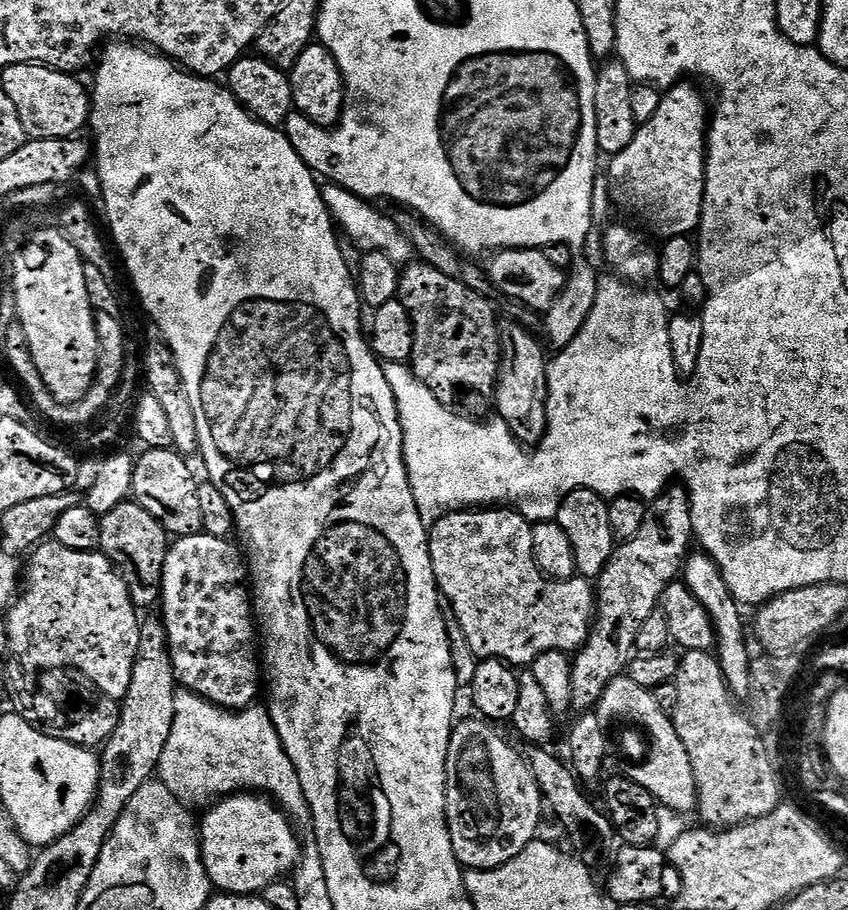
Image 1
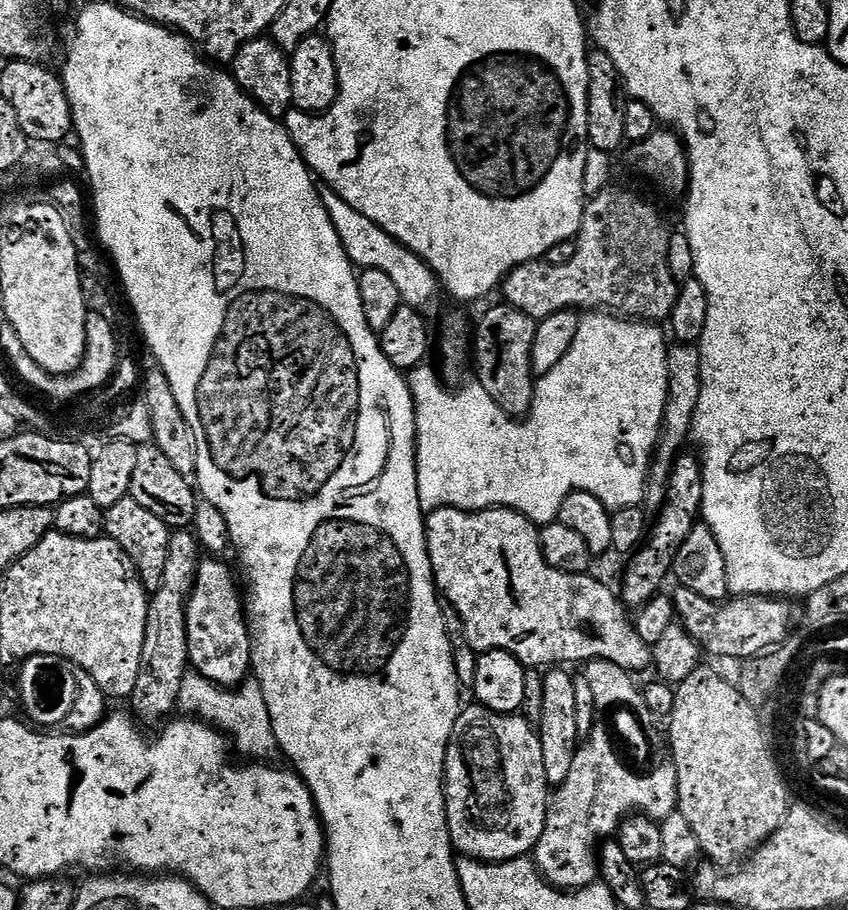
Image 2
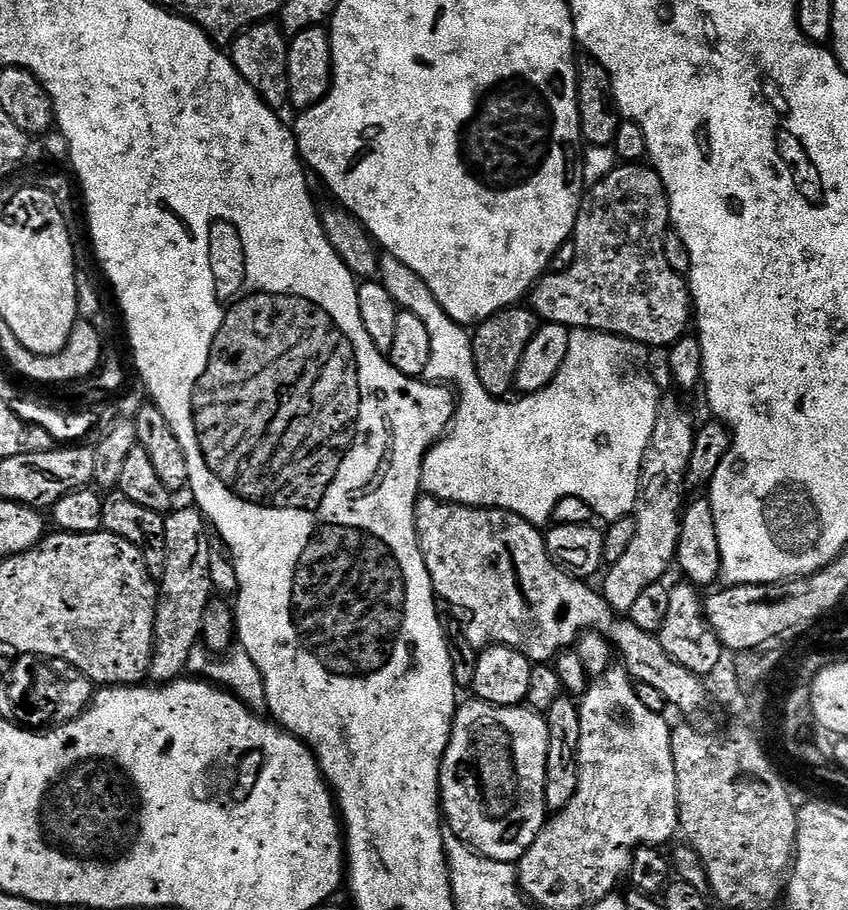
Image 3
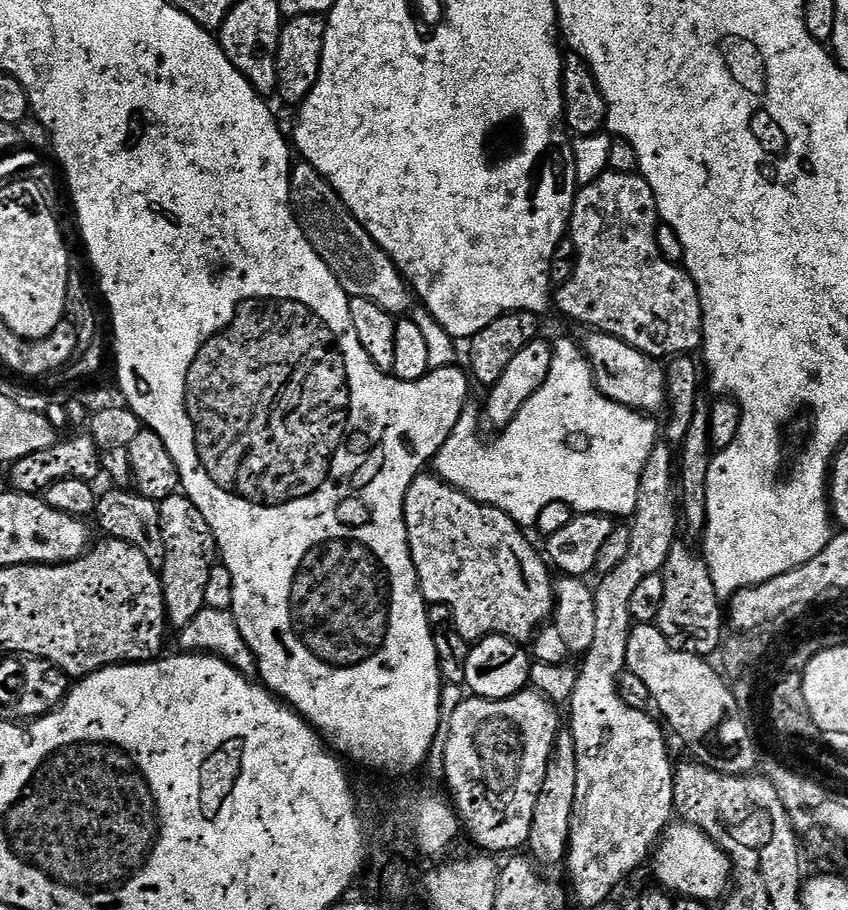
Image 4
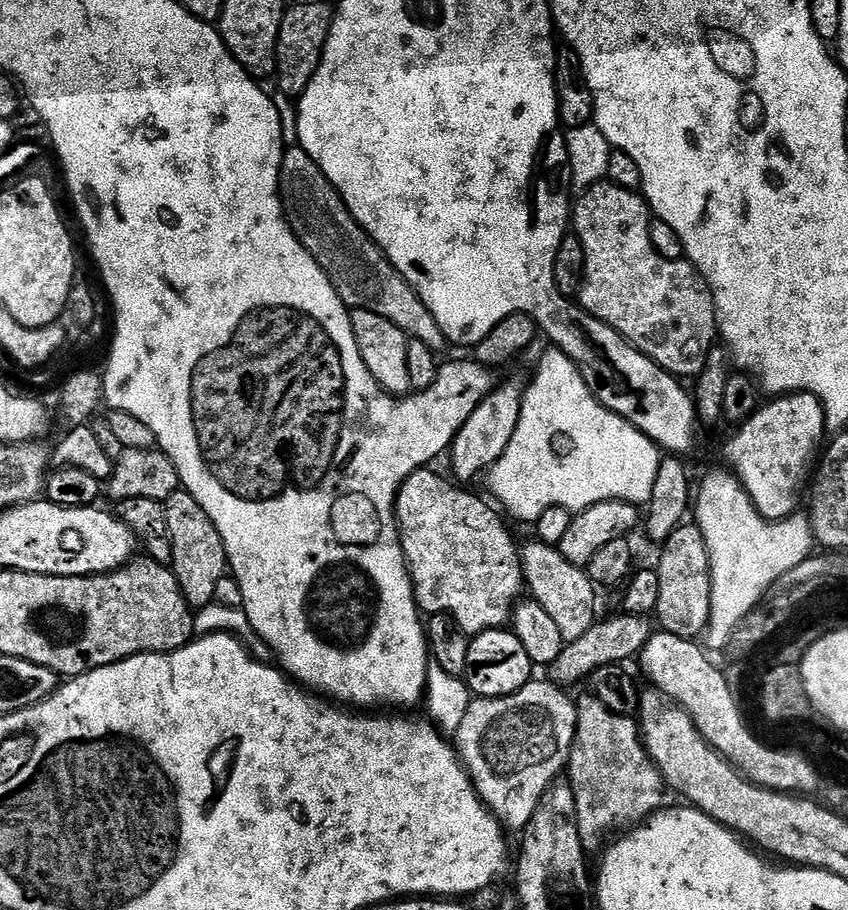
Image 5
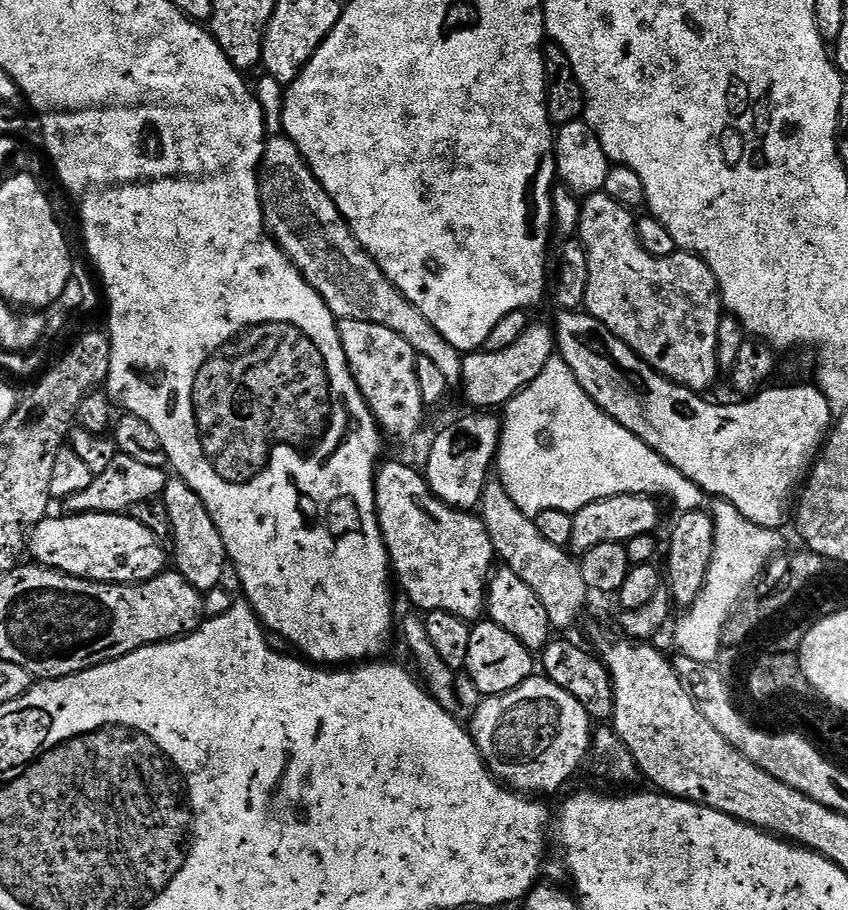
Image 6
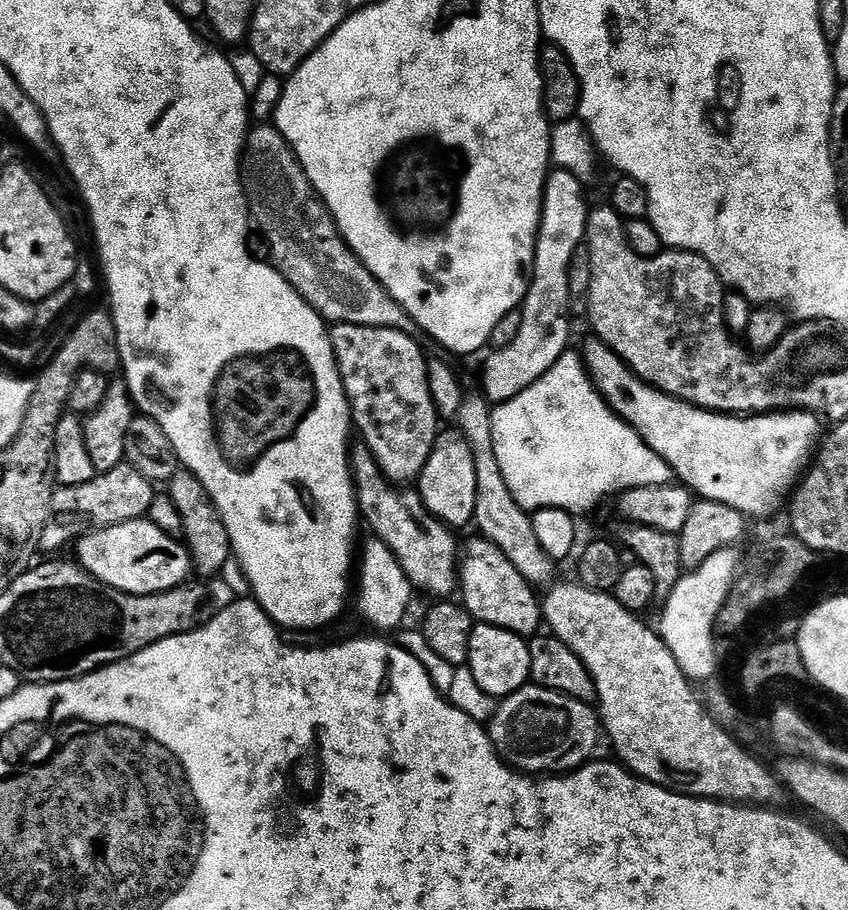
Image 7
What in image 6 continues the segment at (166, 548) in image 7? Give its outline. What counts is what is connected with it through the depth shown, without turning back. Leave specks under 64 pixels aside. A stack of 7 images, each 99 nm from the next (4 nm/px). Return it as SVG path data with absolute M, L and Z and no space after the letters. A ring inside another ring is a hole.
M119 512L63 515L45 518L38 525L39 563L45 568L102 584L143 584L169 567L169 553L168 556L164 553L159 538L151 532L153 529L135 515Z

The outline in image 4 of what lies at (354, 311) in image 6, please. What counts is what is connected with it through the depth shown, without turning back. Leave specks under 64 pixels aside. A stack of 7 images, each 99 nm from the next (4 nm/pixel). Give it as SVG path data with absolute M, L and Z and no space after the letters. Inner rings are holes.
M300 162L292 169L292 184L294 210L308 233L308 240L332 267L349 297L366 298L396 318L411 313L408 311L412 308L412 300L414 304L414 293L409 281L367 228L358 222L356 215L344 205L344 199L332 188L332 183L324 179L312 164Z

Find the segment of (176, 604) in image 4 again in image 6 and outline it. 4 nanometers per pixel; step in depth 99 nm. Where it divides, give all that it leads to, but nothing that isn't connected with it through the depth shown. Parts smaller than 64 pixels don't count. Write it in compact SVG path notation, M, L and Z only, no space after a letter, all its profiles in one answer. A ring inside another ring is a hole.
M179 478L169 479L167 486L164 488L162 497L164 508L168 511L168 524L172 527L172 544L176 547L176 556L174 552L174 568L182 574L182 578L186 578L186 582L190 582L190 586L194 586L202 594L207 594L221 587L225 583L224 571L229 571L230 561L228 551L222 542L222 534L218 530L218 526L212 520L212 516L208 509L204 507L204 503L198 498L198 494L194 494L194 490L190 490L188 484Z

